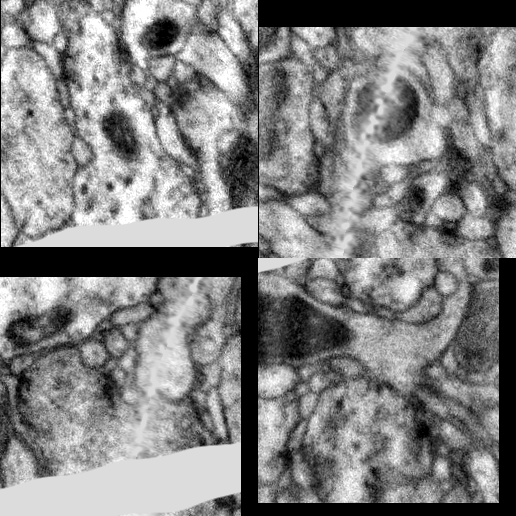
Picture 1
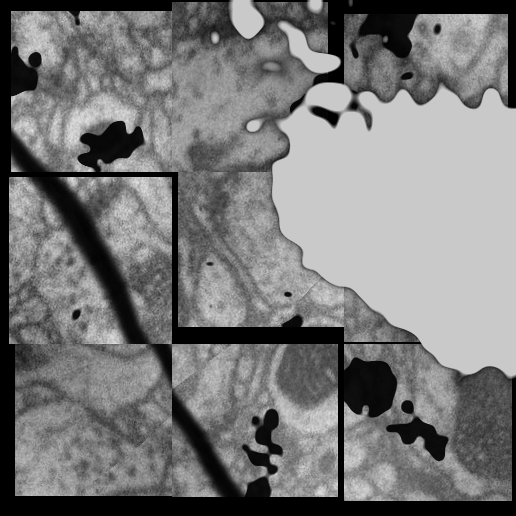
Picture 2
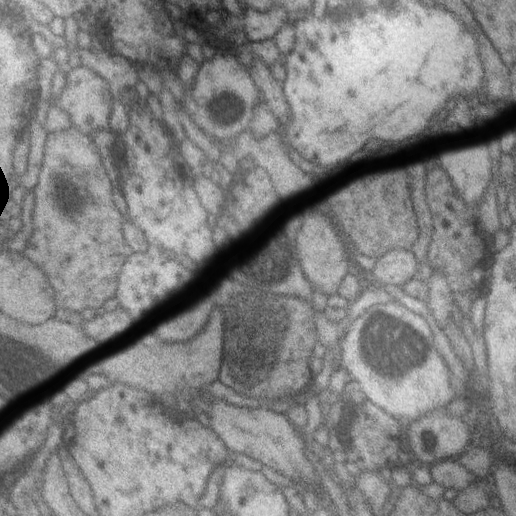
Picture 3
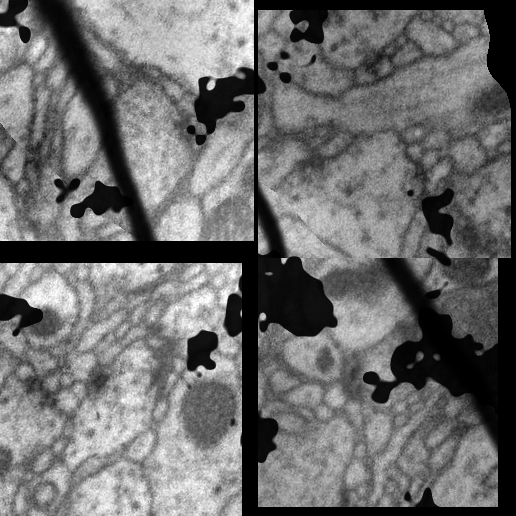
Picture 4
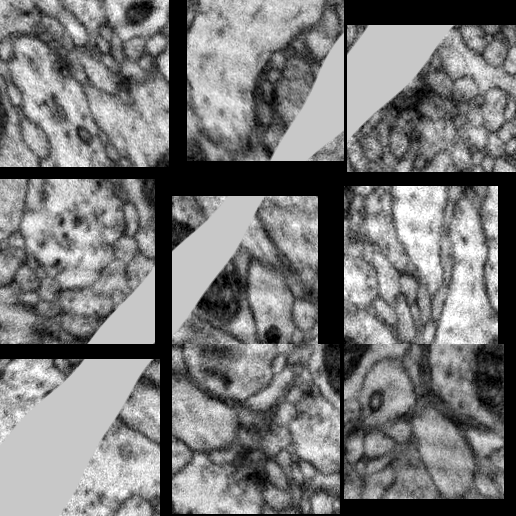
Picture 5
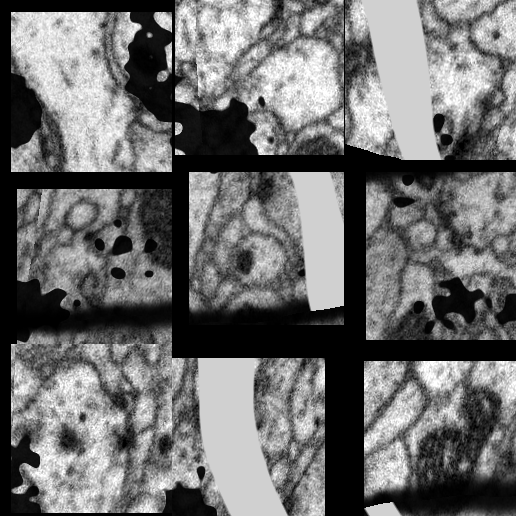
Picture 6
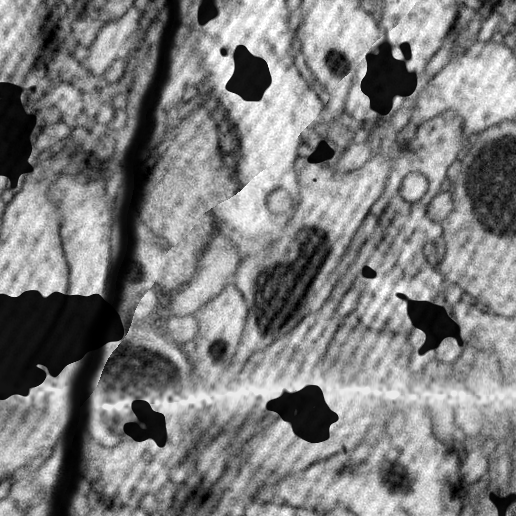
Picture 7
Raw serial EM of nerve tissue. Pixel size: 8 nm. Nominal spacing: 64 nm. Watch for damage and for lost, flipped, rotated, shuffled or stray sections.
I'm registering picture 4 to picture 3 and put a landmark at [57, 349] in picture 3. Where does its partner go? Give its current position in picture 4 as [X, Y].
[475, 65]

